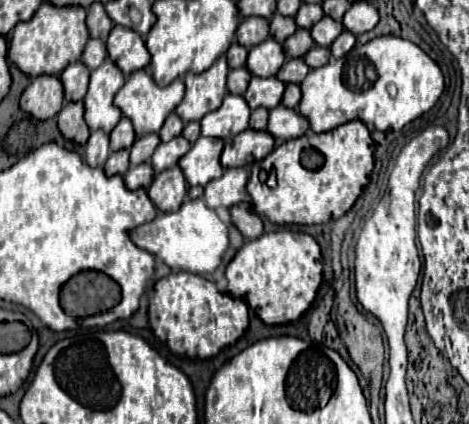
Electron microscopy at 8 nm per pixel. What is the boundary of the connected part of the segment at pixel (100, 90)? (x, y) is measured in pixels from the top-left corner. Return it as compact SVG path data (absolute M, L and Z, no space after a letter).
M110 59L90 73L90 87L84 97L84 119L90 131L102 129L104 133L110 133L122 119L122 111L112 103L122 85L124 75Z

